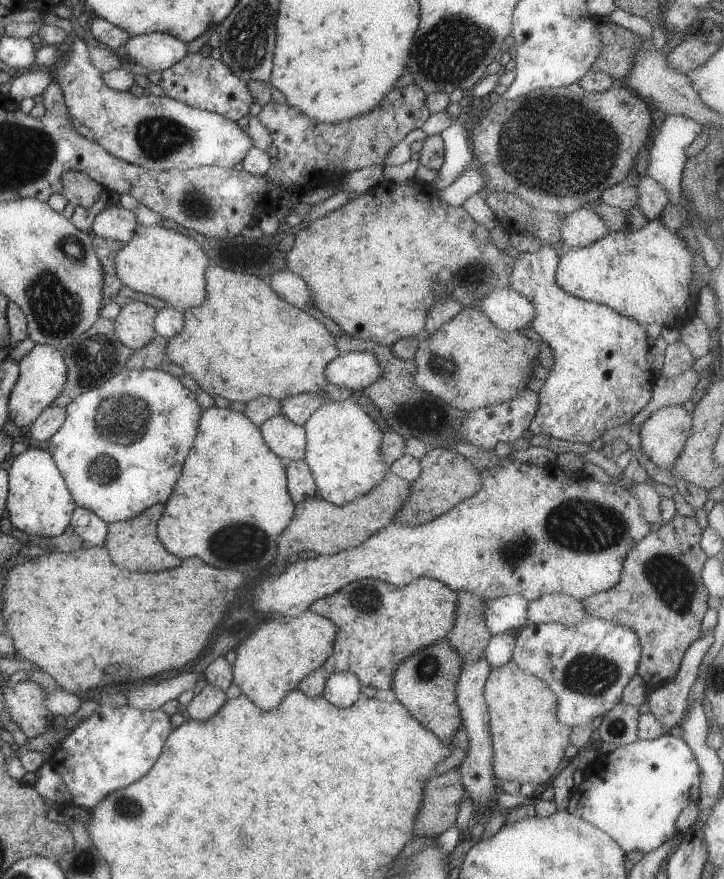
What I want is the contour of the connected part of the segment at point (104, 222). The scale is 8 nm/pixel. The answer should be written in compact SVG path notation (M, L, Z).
M105 206L95 215L91 229L93 234L104 239L111 239L125 244L133 236L138 222L133 211L121 207Z

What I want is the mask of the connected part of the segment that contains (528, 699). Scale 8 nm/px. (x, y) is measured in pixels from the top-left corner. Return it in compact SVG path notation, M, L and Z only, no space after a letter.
M511 659L505 666L492 668L484 684L483 696L488 706L489 730L492 736L492 771L495 778L515 781L519 785L531 782L541 788L559 768L563 752L569 744L572 728L558 721L556 696L536 676L521 670Z

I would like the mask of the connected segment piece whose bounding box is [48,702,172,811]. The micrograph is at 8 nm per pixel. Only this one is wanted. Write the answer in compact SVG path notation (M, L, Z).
M99 702L95 714L79 721L49 754L48 762L61 777L71 797L71 803L91 811L111 791L116 791L141 778L153 766L166 736L172 731L169 717L170 715L163 713L160 708L152 711L137 710L128 704L113 708Z

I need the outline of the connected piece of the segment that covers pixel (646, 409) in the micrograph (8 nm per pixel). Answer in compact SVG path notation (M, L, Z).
M691 368L674 377L660 375L652 386L649 402L638 413L635 413L627 423L640 425L659 407L683 404L690 398L697 380L698 374Z

